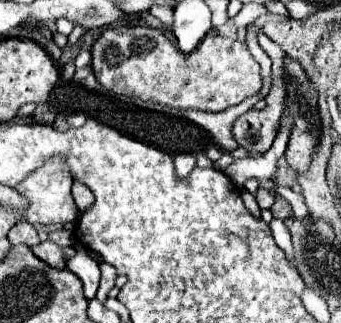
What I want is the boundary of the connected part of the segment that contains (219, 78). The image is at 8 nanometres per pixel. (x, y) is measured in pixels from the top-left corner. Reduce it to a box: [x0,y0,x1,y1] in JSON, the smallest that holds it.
[91,24,261,112]

